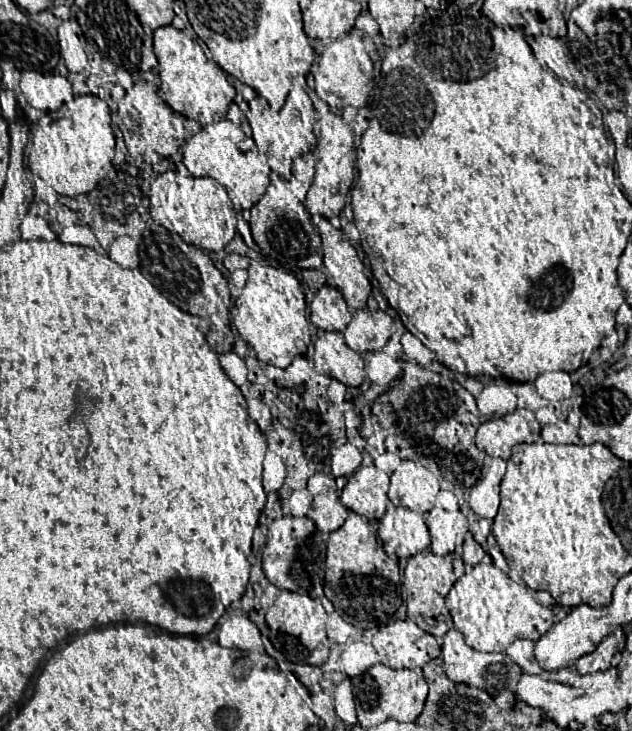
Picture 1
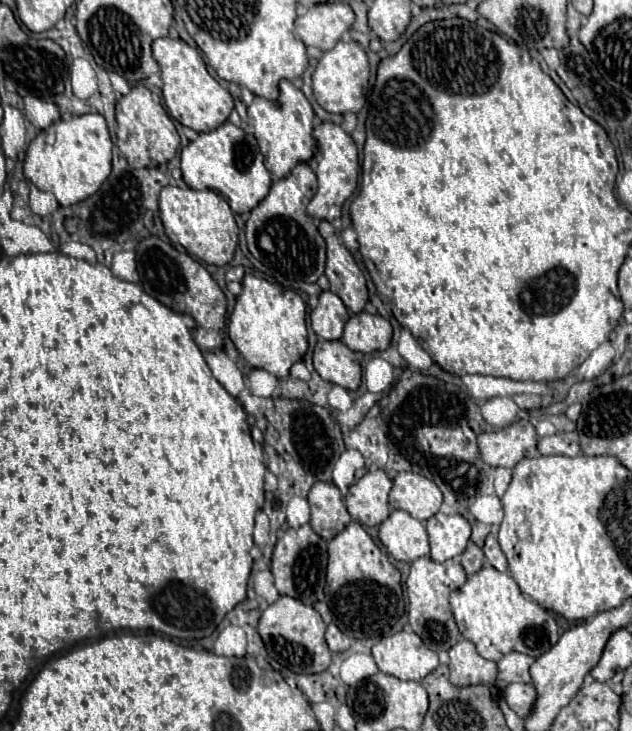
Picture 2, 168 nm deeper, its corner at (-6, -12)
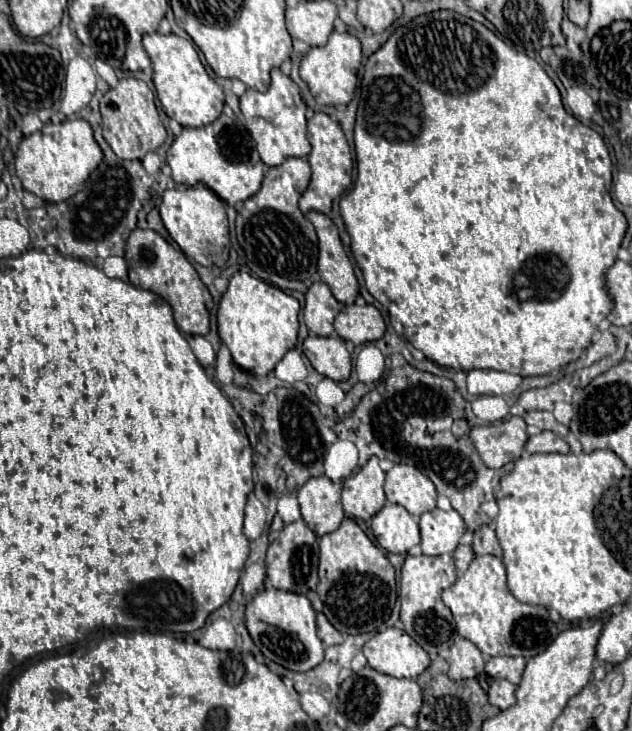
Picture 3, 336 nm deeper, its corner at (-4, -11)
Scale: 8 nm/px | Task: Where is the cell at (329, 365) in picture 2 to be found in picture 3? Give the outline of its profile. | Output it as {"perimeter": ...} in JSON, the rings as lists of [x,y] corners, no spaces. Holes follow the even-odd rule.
{"perimeter":[[[310,335],[304,341],[304,355],[320,375],[332,381],[346,381],[350,377],[352,357],[346,349],[346,341],[338,335]]]}

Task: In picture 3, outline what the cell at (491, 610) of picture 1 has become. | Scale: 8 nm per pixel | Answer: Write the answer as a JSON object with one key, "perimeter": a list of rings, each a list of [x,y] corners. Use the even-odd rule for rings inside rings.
{"perimeter":[[[492,555],[476,557],[458,581],[442,593],[442,601],[450,607],[458,633],[472,641],[486,657],[522,655],[530,659],[542,653],[558,635],[544,607],[520,603],[510,593],[504,563]]]}

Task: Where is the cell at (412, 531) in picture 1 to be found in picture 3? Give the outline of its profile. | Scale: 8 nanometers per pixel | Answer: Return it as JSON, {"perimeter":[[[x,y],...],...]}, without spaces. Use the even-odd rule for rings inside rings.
{"perimeter":[[[386,503],[372,519],[372,533],[388,553],[406,555],[410,547],[420,545],[418,519],[394,503]]]}

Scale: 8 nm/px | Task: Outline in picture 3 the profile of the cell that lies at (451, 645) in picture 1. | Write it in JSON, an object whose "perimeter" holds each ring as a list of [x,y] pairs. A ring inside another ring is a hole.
{"perimeter":[[[458,637],[450,647],[448,663],[450,663],[450,669],[448,669],[450,679],[470,679],[484,673],[482,653],[472,641],[462,637]]]}

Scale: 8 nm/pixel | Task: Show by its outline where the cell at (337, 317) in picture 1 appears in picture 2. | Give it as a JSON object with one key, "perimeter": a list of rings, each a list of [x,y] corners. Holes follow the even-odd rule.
{"perimeter":[[[330,290],[322,292],[318,298],[318,306],[310,312],[312,330],[324,340],[338,340],[342,336],[342,328],[346,320],[348,320],[348,312],[342,300]]]}

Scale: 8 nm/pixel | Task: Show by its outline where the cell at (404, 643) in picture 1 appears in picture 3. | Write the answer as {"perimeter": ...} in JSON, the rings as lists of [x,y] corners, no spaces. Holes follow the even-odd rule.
{"perimeter":[[[396,627],[376,633],[362,653],[372,669],[392,677],[416,679],[430,665],[430,655],[406,631]]]}

